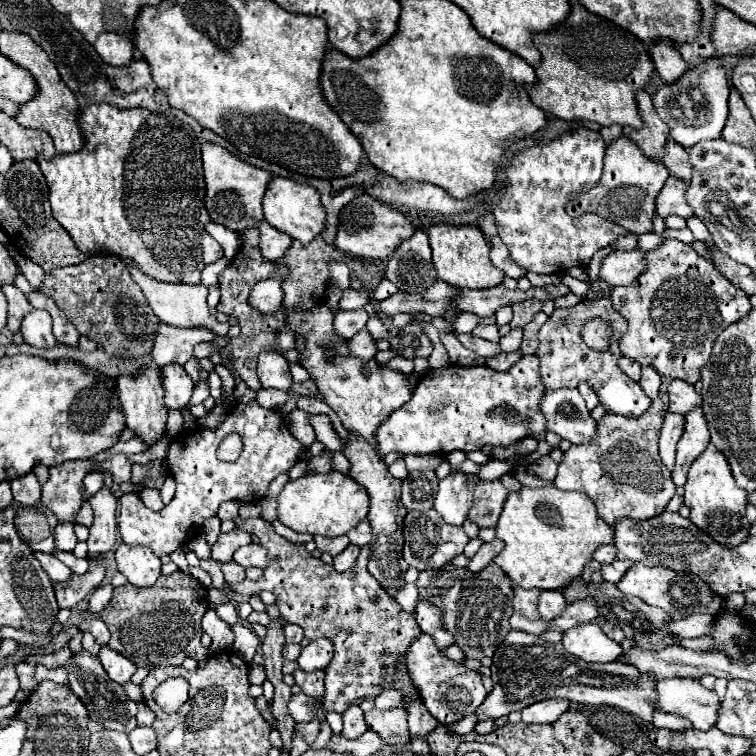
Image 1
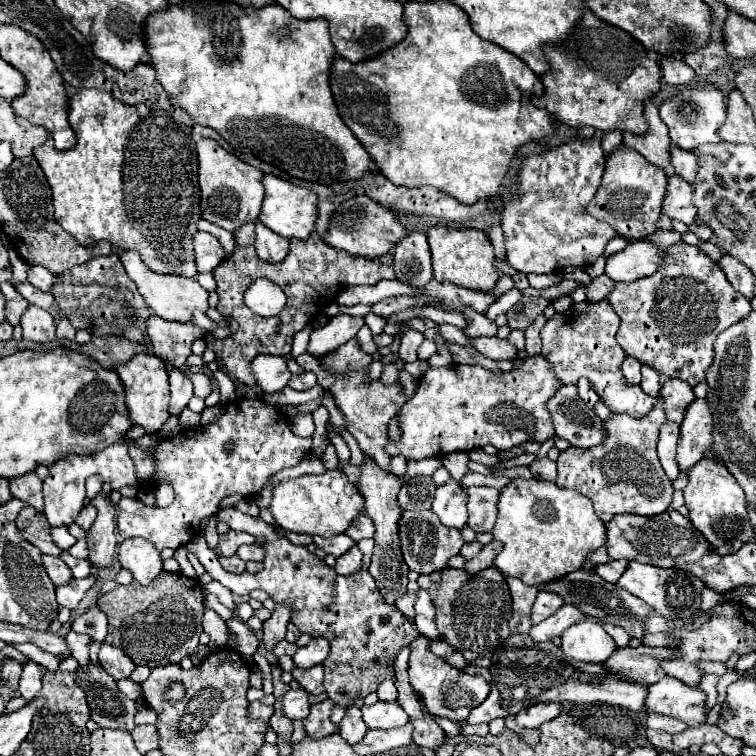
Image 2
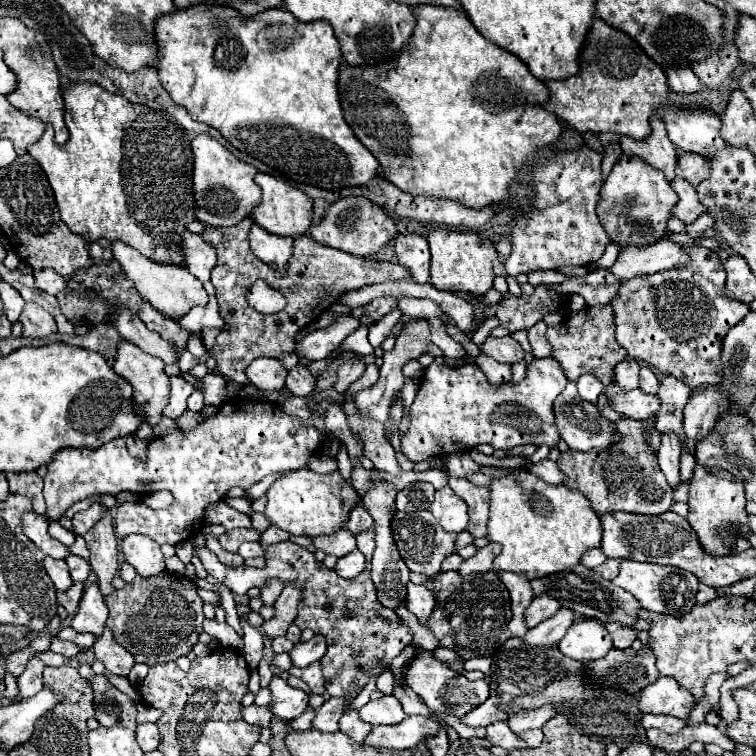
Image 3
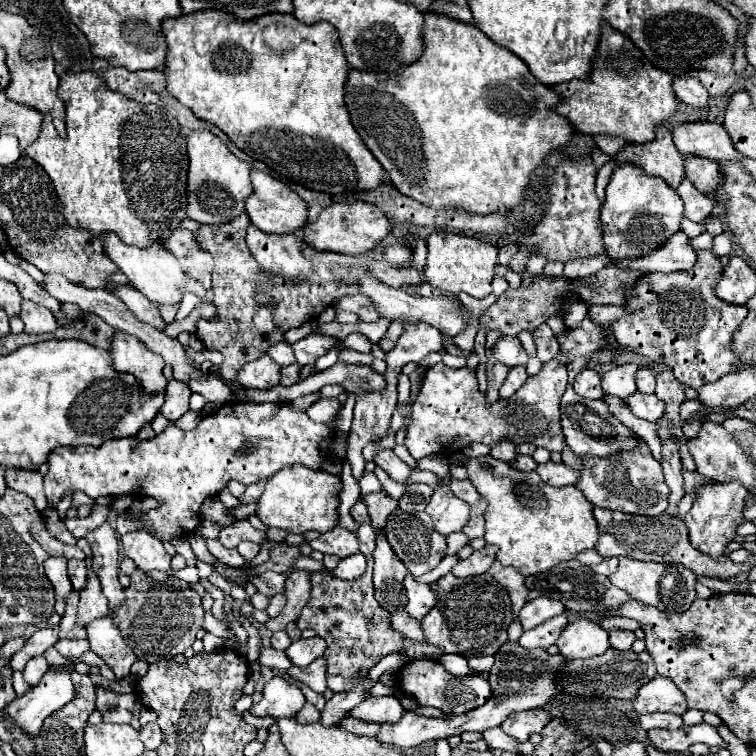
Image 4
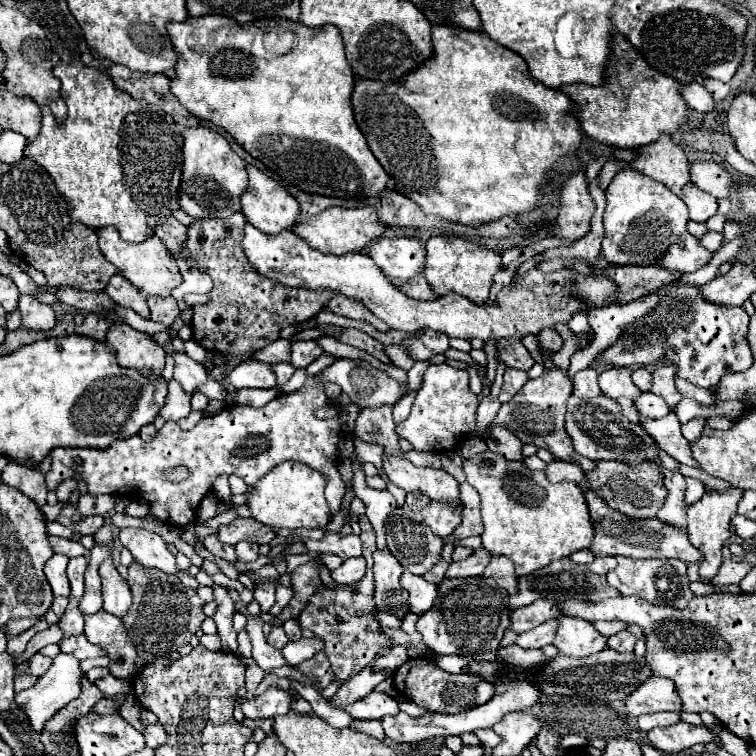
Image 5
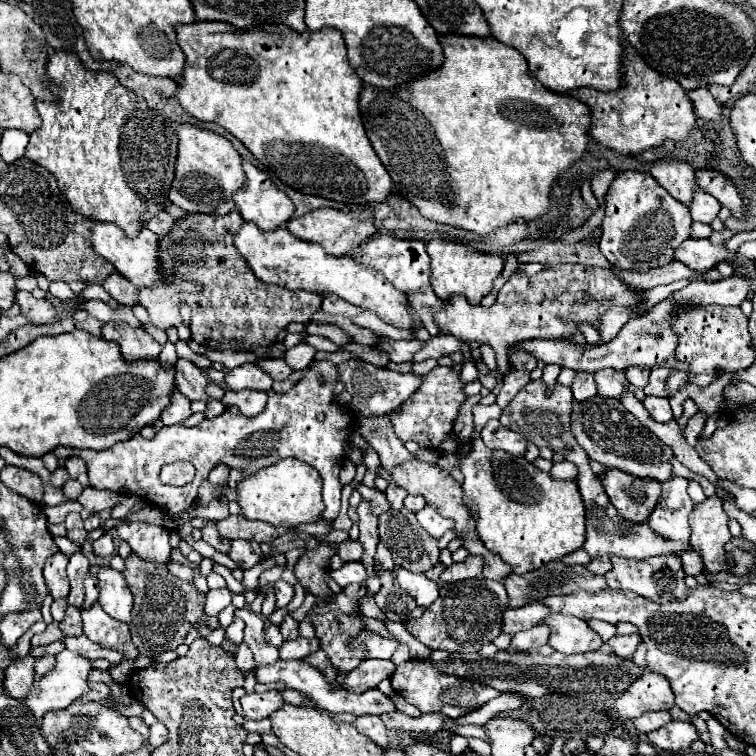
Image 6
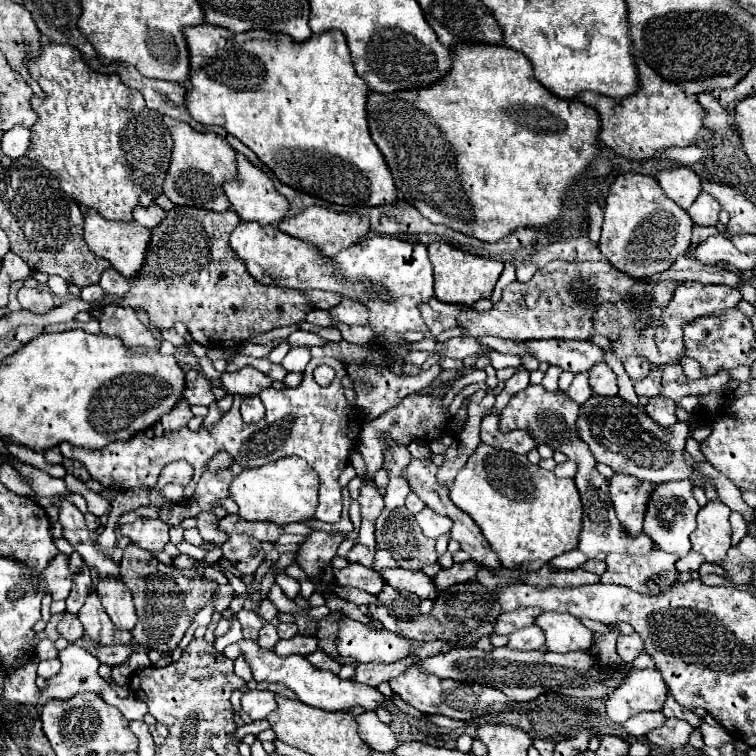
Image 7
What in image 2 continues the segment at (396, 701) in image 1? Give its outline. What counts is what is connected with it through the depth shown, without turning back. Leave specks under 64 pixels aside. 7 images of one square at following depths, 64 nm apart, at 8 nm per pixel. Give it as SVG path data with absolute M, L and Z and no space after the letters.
M392 680L382 682L382 684L378 686L376 694L378 694L378 700L380 700L380 702L394 702L394 700L398 698L398 690L396 690L396 686L394 686Z

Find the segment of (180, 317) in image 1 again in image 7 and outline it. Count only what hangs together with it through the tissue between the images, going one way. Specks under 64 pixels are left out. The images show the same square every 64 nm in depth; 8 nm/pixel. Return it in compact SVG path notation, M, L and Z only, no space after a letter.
M86 210L84 212L84 220L86 220L86 226L84 226L84 238L86 238L86 244L88 248L108 260L122 276L126 278L132 278L140 266L144 266L144 252L148 250L148 240L152 238L152 232L136 222L132 224L126 224L126 222L108 222L104 218L98 216L98 212L94 210Z

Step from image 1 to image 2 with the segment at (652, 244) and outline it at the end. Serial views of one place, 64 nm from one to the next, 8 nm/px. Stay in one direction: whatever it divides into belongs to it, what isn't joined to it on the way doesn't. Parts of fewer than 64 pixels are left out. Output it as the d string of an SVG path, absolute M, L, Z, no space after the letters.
M656 230L656 232L648 238L648 242L656 244L656 246L660 246L660 248L666 248L670 242L680 242L680 240L682 240L682 234L674 232L674 230Z

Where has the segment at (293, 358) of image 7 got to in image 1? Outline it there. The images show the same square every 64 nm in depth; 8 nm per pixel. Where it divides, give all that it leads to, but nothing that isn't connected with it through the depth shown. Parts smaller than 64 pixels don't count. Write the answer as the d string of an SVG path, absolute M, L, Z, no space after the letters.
M364 308L360 310L338 310L336 320L334 320L334 330L338 336L350 340L358 330L364 328L368 322L368 314Z

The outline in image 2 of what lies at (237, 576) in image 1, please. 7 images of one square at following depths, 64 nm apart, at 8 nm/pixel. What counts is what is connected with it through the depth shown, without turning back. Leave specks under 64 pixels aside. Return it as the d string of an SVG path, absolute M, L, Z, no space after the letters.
M220 556L220 564L232 572L232 574L242 574L244 572L244 562L242 560L236 560L236 556L230 556L230 558L222 558Z

